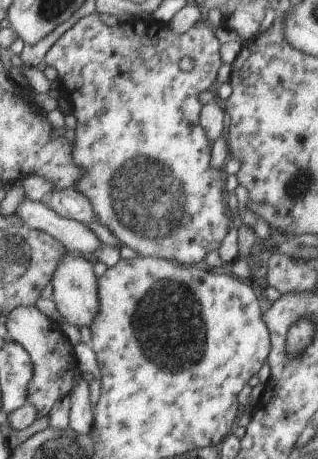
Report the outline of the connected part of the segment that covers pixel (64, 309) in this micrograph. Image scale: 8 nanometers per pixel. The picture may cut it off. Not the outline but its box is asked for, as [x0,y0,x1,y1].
[50,256,98,327]

